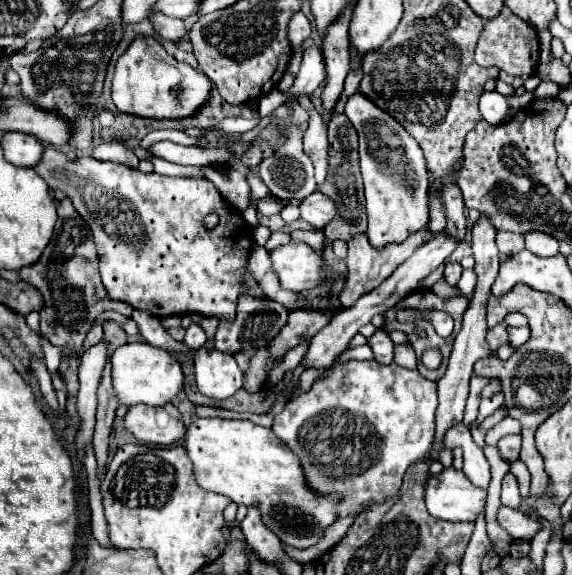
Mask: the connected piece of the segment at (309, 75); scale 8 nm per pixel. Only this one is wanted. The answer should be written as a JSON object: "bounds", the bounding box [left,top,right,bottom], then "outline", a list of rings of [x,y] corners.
{"bounds":[287,47,325,103],"outline":[[[309,47],[303,53],[303,61],[301,61],[301,69],[295,77],[295,83],[291,87],[291,91],[287,89],[287,97],[291,103],[295,103],[299,99],[299,95],[309,95],[313,93],[317,87],[321,87],[325,81],[323,75],[323,55],[319,55],[319,47]]]}

